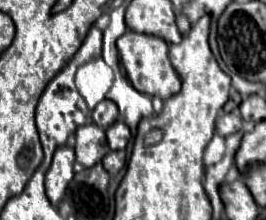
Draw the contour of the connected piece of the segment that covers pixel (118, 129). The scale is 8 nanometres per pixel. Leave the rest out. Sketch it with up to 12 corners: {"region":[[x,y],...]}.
{"region":[[122,119],[106,129],[112,151],[124,149],[130,129]]}

